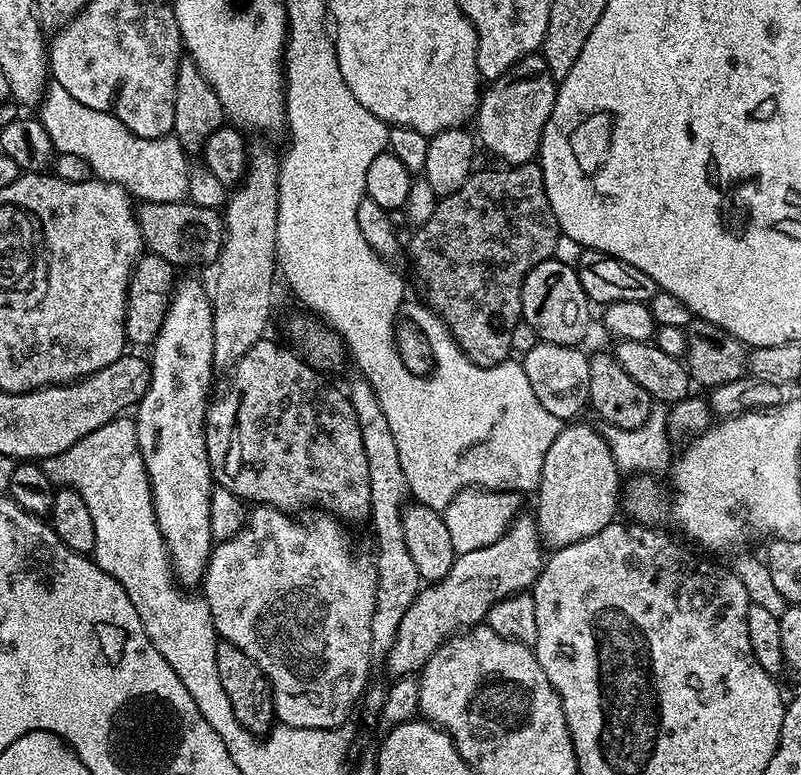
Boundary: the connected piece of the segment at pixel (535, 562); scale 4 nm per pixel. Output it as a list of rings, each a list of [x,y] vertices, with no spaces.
[[[517,515],[502,538],[490,540],[478,550],[459,553],[446,578],[425,583],[421,587],[398,626],[394,646],[390,646],[388,651],[386,663],[389,677],[419,673],[434,650],[438,650],[438,646],[448,637],[487,621],[488,611],[494,602],[531,589],[544,568],[546,548],[541,541],[540,531],[536,529],[535,519],[531,515],[524,515]]]

